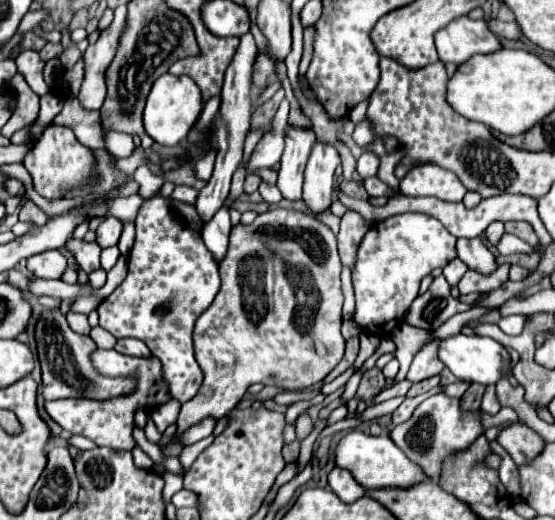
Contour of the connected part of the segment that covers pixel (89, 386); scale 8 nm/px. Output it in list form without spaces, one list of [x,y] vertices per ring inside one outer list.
[[[44,309],[40,319],[36,321],[36,329],[34,329],[34,337],[36,337],[36,349],[38,349],[38,359],[40,359],[40,367],[42,367],[42,397],[46,401],[50,399],[68,399],[68,397],[86,397],[86,399],[112,399],[112,397],[120,397],[122,393],[128,395],[130,391],[136,389],[136,379],[132,377],[104,377],[102,373],[98,373],[92,365],[92,353],[96,351],[96,343],[88,337],[88,335],[80,335],[74,333],[68,323],[66,323],[66,315],[60,309]]]

